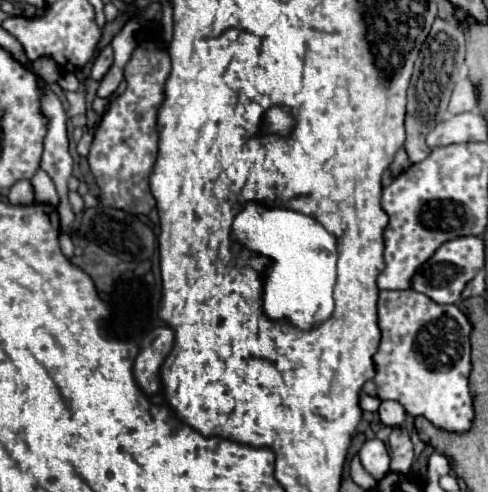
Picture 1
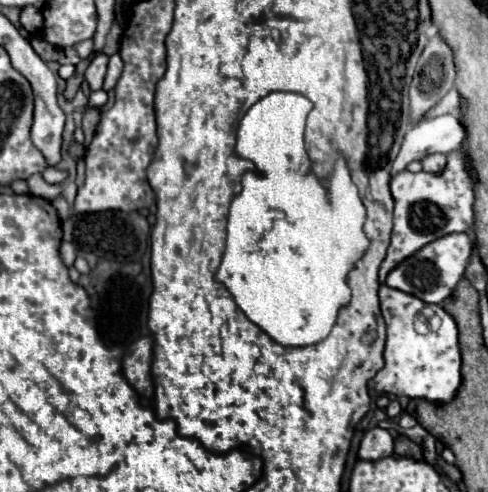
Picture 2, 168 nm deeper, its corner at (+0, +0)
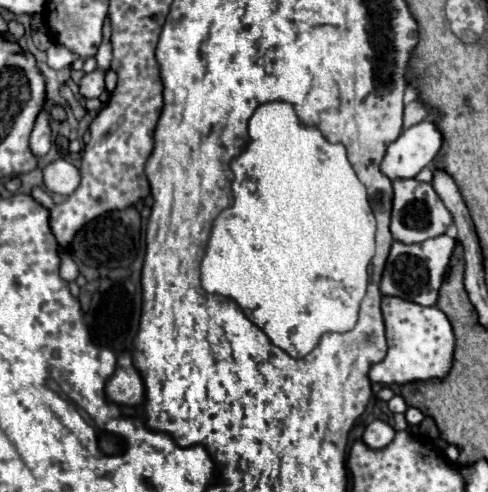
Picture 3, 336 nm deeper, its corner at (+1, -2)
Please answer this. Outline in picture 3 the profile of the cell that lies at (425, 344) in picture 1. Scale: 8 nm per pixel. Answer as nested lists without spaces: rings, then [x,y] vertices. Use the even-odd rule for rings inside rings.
[[[384,296],[382,298],[382,316],[386,324],[388,354],[382,362],[370,368],[370,380],[378,384],[406,384],[416,380],[444,378],[452,366],[454,354],[454,334],[452,326],[442,310],[436,306],[420,306],[402,298]]]

